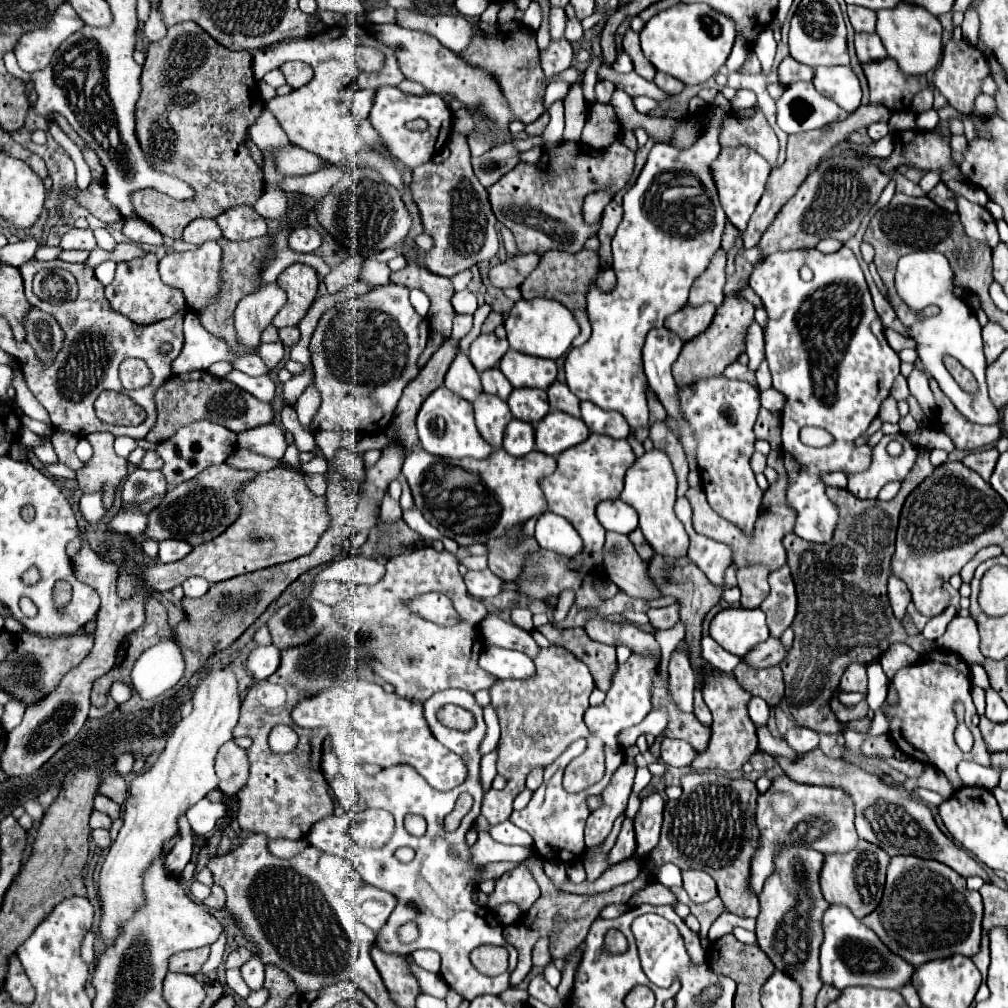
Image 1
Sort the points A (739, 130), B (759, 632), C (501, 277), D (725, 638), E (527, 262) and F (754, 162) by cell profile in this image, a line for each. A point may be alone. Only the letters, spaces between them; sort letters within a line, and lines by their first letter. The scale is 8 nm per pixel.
A
B D
C E
F

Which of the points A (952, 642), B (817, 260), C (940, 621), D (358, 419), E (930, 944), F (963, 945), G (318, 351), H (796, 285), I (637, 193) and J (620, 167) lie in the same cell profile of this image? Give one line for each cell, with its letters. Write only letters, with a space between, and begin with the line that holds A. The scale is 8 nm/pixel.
A
B H
C
D G
E F
I
J

